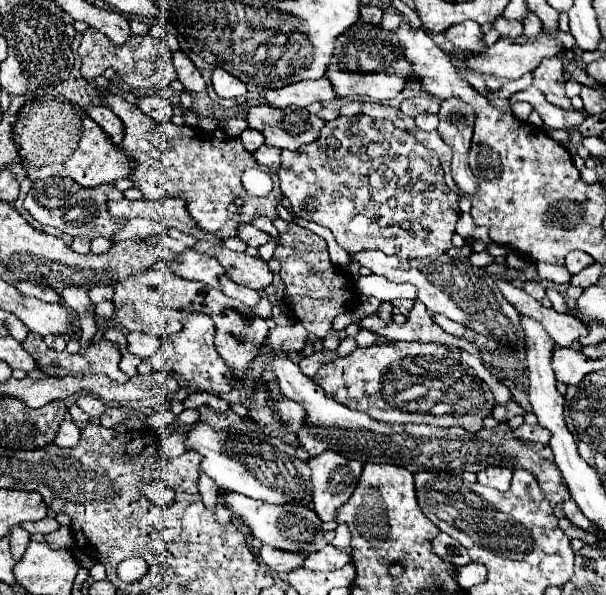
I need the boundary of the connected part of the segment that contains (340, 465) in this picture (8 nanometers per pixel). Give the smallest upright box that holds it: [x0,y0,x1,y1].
[307,450,363,522]

